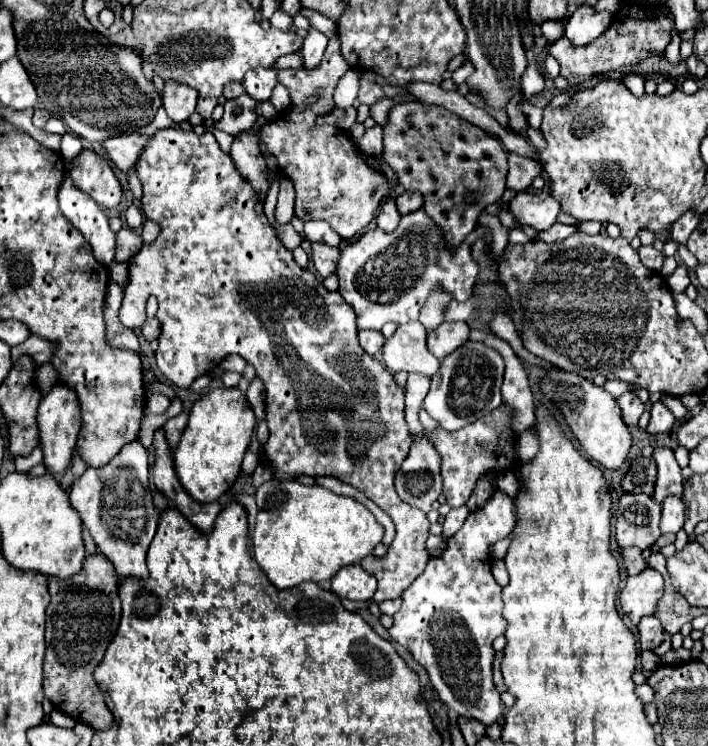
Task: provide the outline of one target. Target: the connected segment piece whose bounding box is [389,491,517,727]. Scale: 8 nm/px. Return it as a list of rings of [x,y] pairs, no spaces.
[[[495,491],[495,495],[475,513],[471,513],[465,521],[465,525],[447,541],[447,549],[441,557],[429,559],[425,571],[419,575],[417,581],[413,581],[401,595],[403,605],[397,615],[393,615],[393,625],[389,629],[389,635],[407,647],[417,663],[421,663],[427,673],[431,687],[439,695],[439,699],[459,717],[475,719],[483,723],[485,727],[497,723],[501,717],[505,717],[507,707],[499,699],[499,691],[493,683],[493,641],[505,633],[505,617],[501,615],[503,603],[501,603],[501,587],[493,579],[491,573],[491,559],[489,559],[489,547],[511,535],[515,529],[517,519],[513,511],[513,499],[503,495],[501,491]]]

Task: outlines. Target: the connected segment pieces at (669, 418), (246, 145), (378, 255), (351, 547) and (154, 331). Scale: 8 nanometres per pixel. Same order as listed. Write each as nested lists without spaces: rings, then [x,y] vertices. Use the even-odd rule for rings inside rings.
[[[655,401],[651,409],[651,421],[645,431],[647,433],[667,433],[671,431],[673,423],[675,423],[675,415],[661,401]]]
[[[251,131],[243,133],[243,137],[231,145],[229,155],[235,161],[237,171],[243,175],[243,179],[247,179],[251,183],[251,187],[263,201],[269,191],[269,169],[261,155],[257,139],[251,135]]]
[[[421,209],[403,215],[393,233],[375,227],[349,243],[341,251],[335,273],[339,277],[341,297],[355,309],[357,327],[379,331],[389,321],[397,325],[415,321],[435,287],[449,291],[457,301],[467,301],[479,275],[479,263],[471,255],[471,247],[477,239],[485,239],[487,245],[491,245],[491,229],[481,227],[479,231],[477,227],[457,251],[445,251],[445,247],[441,247],[441,227],[437,227],[437,223],[433,223],[433,219]],[[373,297],[393,297],[393,301],[385,303]]]
[[[267,481],[257,493],[257,523],[253,529],[253,557],[277,589],[289,589],[303,581],[327,583],[343,565],[359,563],[373,553],[373,547],[383,539],[383,527],[375,521],[373,513],[353,497],[337,495],[325,487],[307,487],[299,481]]]
[[[151,317],[147,319],[147,323],[141,327],[141,333],[147,341],[155,341],[159,335],[161,335],[161,323],[157,317]]]

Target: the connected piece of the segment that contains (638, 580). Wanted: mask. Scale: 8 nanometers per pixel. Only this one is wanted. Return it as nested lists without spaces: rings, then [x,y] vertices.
[[[647,567],[639,575],[627,577],[627,583],[619,593],[619,603],[631,623],[637,625],[641,617],[655,613],[655,605],[661,595],[663,577],[655,569]]]

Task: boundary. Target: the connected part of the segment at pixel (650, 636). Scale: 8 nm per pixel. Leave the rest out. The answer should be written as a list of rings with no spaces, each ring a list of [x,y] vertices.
[[[645,617],[645,619],[641,619],[637,629],[639,629],[641,649],[655,649],[655,647],[661,645],[661,641],[663,641],[663,627],[661,627],[659,619]]]

